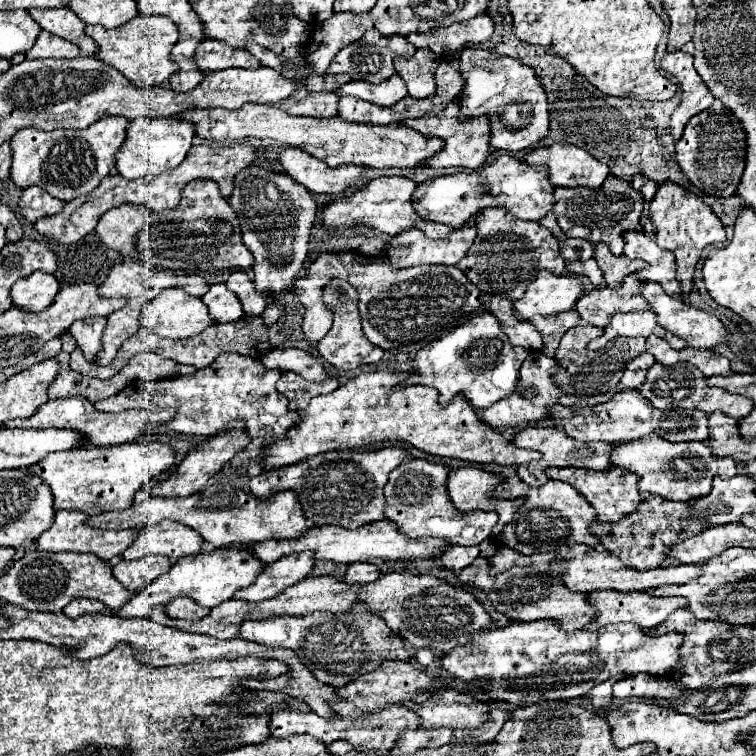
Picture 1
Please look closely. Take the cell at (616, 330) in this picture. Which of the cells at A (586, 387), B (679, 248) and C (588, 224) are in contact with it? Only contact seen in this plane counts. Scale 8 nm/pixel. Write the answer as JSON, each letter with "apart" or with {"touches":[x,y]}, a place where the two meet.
{"A":{"touches":[610,339]},"B":"apart","C":"apart"}

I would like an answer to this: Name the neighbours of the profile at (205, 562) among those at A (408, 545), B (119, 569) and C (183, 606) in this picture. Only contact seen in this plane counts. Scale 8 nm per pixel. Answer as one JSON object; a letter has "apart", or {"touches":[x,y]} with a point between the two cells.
{"A":{"touches":[256,555]},"B":{"touches":[155,579]},"C":{"touches":[192,599]}}

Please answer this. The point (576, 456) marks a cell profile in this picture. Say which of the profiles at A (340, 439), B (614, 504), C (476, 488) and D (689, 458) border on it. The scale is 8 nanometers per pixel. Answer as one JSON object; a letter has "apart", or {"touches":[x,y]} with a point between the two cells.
{"A":{"touches":[527,448]},"B":{"touches":[578,467]},"C":"apart","D":{"touches":[611,455]}}

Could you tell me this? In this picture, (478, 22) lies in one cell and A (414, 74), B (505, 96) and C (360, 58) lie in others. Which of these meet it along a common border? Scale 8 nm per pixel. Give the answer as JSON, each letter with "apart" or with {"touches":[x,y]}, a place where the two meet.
{"A":{"touches":[431,50]},"B":{"touches":[468,46]},"C":{"touches":[411,43]}}

